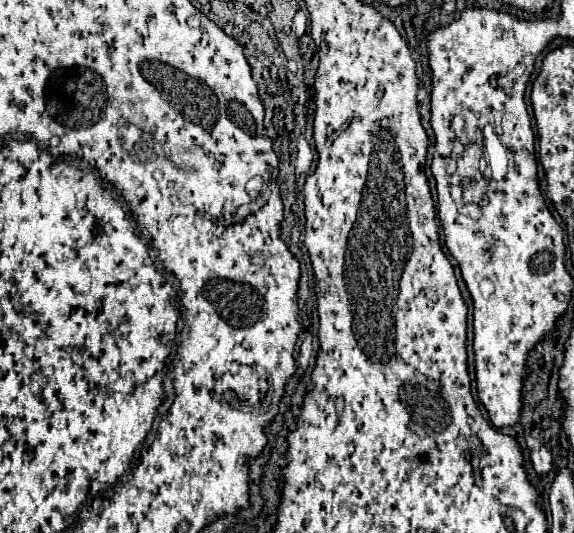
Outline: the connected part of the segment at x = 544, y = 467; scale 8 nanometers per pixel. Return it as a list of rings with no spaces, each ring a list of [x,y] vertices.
[[[538,449],[538,451],[530,451],[530,461],[534,471],[540,477],[546,477],[552,469],[554,469],[554,461],[552,461],[552,453],[548,449]]]

